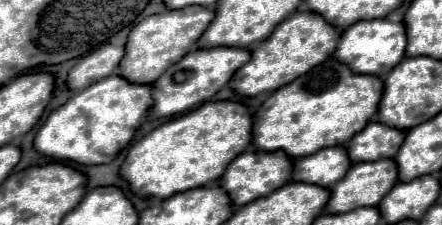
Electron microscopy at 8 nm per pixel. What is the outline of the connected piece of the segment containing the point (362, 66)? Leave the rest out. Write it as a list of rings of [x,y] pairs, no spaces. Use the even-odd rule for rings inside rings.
[[[363,20],[347,30],[343,30],[333,58],[339,60],[341,64],[349,66],[353,74],[371,74],[377,78],[385,78],[405,56],[405,46],[407,46],[407,36],[405,36],[405,26],[403,22],[389,22],[389,20]]]

